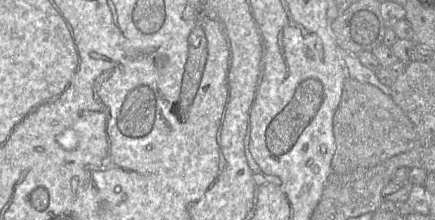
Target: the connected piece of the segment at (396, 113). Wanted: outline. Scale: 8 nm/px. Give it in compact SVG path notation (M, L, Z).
M347 78L344 83L341 100L333 117L333 133L336 149L331 167L337 174L373 167L419 146L419 136L413 123L392 97L371 84L352 78Z

